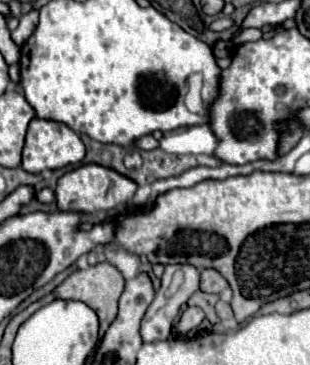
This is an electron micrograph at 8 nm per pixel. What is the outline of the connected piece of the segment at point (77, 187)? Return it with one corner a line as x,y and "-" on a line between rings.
83,165
71,173
65,173
59,181
57,181
57,187
55,187
55,201
57,201
57,207
61,211
83,211
83,213
107,213
119,205
125,205
133,199
137,191
137,185
107,169
107,167
101,167
101,165

